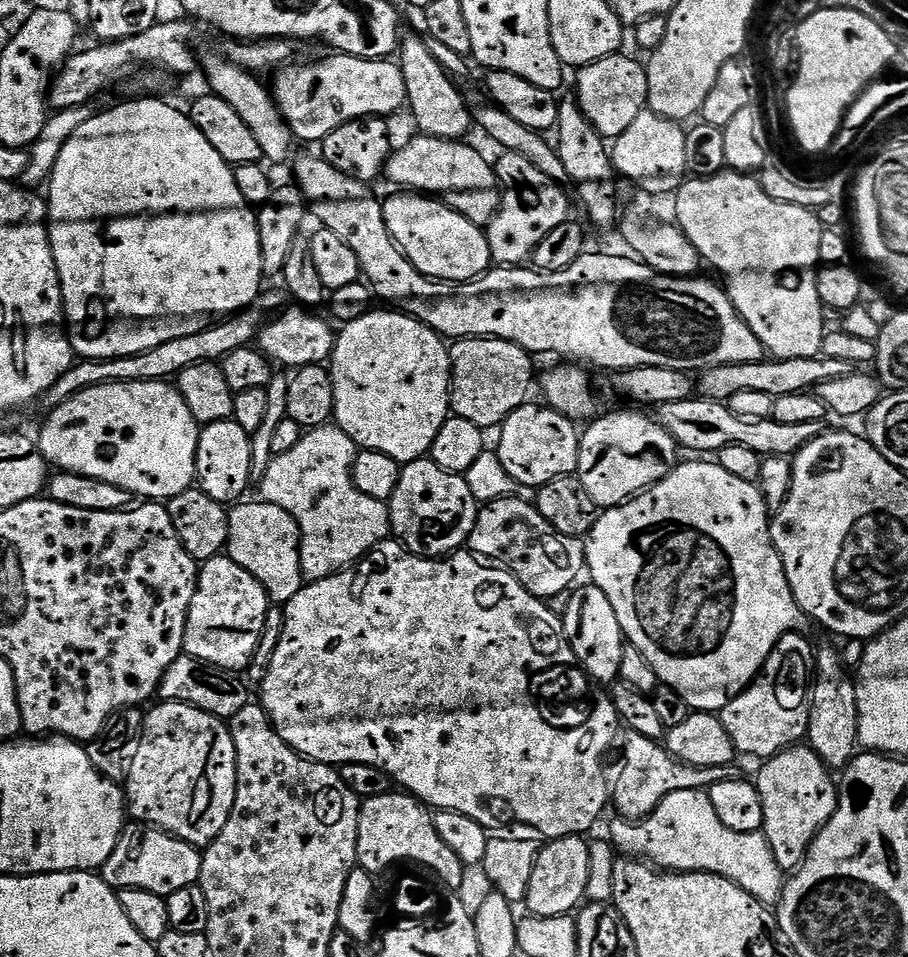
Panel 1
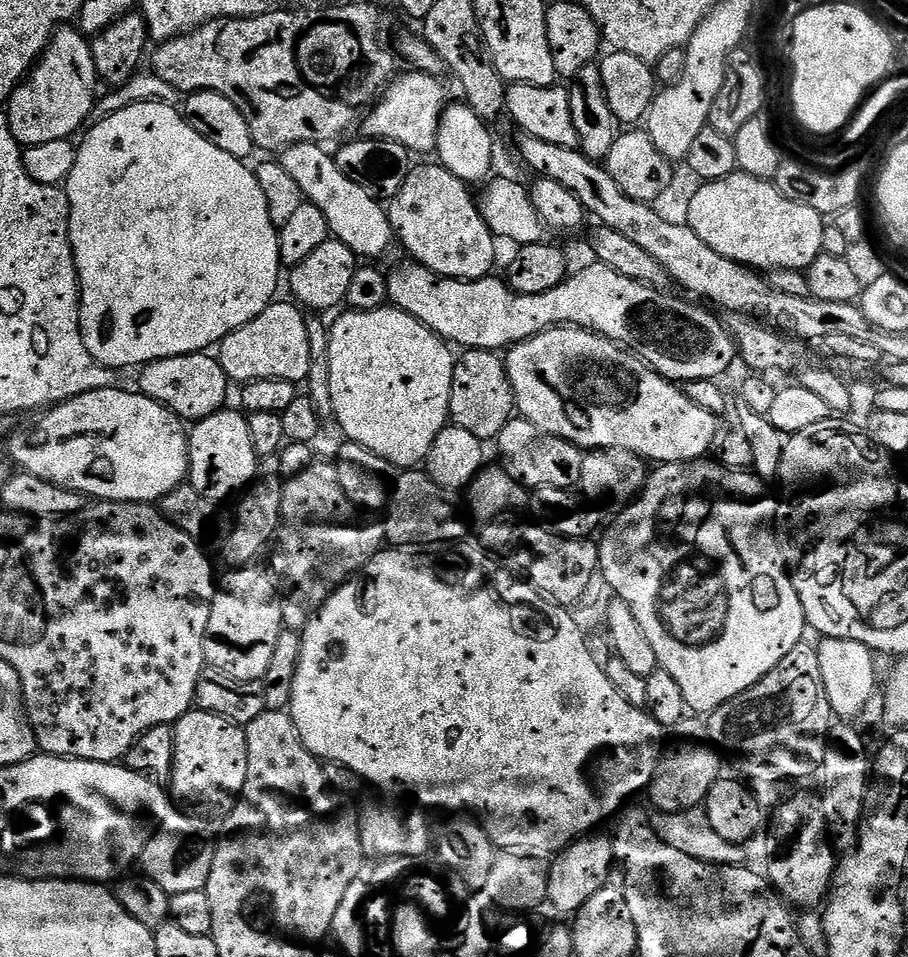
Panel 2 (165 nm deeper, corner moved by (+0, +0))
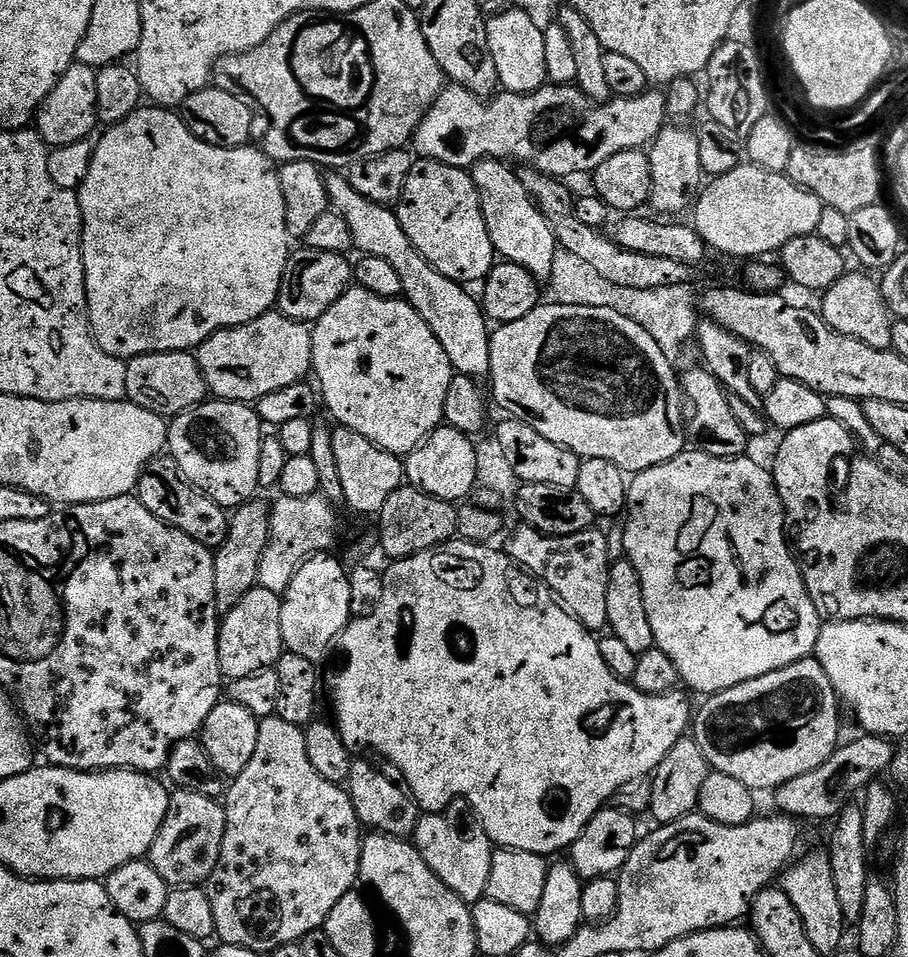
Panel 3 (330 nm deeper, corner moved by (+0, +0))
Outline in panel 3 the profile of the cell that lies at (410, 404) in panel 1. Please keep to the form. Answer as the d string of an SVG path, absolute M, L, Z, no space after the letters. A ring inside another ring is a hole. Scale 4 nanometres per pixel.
M359 286L349 287L344 296L338 298L338 302L334 302L334 306L330 306L330 310L326 310L326 314L322 314L320 320L315 321L312 328L312 372L314 380L316 376L315 383L318 385L323 407L324 404L328 407L329 414L337 420L335 423L339 427L354 430L358 434L362 434L362 438L370 438L370 442L374 442L382 450L392 452L401 458L407 457L408 453L413 452L419 444L423 444L434 429L441 427L446 406L446 390L450 390L450 382L454 375L450 358L446 358L446 350L442 350L442 342L438 342L438 338L434 338L430 326L426 326L426 322L422 322L420 315L408 305L407 300L378 298Z

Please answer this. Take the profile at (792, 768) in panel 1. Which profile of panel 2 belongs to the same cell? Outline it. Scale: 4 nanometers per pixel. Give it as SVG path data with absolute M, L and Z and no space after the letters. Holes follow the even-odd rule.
M800 792L797 796L789 795L787 798L784 798L780 801L780 804L777 805L775 808L771 809L770 812L770 819L767 821L766 824L766 836L768 832L768 872L766 871L767 879L770 881L773 888L776 889L777 892L780 893L781 897L793 909L796 910L816 910L821 907L827 901L828 892L832 888L832 875L835 874L837 867L838 867L838 856L837 853L834 851L832 846L832 841L828 834L828 823L826 822L826 818L822 814L822 810L820 809L820 801L817 799L815 795L812 796L808 792Z

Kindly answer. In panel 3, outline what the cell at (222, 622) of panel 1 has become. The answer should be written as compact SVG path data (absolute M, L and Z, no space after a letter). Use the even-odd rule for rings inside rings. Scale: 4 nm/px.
M257 586L251 588L232 610L223 613L220 621L220 637L218 638L221 677L227 678L229 681L234 681L238 678L246 678L246 674L254 674L258 670L271 668L275 665L281 652L285 651L280 604L281 597L277 593Z

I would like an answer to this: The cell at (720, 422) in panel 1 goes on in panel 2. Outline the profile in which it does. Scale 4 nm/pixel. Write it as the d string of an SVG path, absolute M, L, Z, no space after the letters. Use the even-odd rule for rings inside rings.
M575 326L547 328L544 332L538 333L537 336L531 336L528 340L521 341L520 344L513 344L511 348L507 349L504 369L508 371L512 393L516 399L516 412L523 419L529 420L534 426L538 426L538 430L546 430L546 434L554 434L558 438L569 440L571 444L576 445L581 450L621 448L627 452L634 453L635 456L639 456L645 461L656 460L655 463L657 465L686 464L707 457L711 453L714 438L722 430L721 421L717 416L710 410L702 410L702 406L694 406L694 402L690 402L690 398L685 394L683 387L679 383L670 381L665 376L659 376L635 352L628 351L623 344L615 344L613 340L608 340L605 336L598 335L591 328L578 328Z

